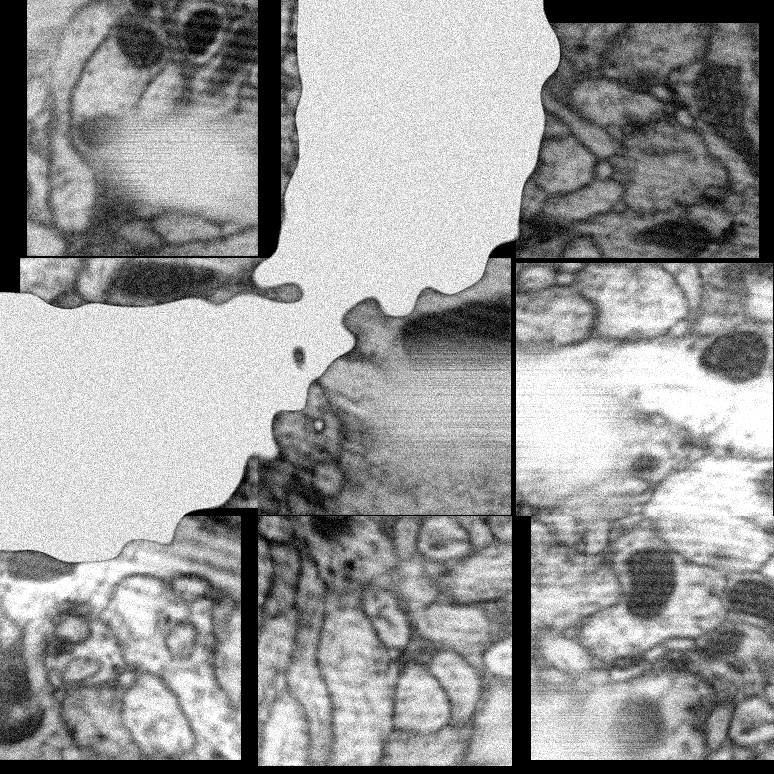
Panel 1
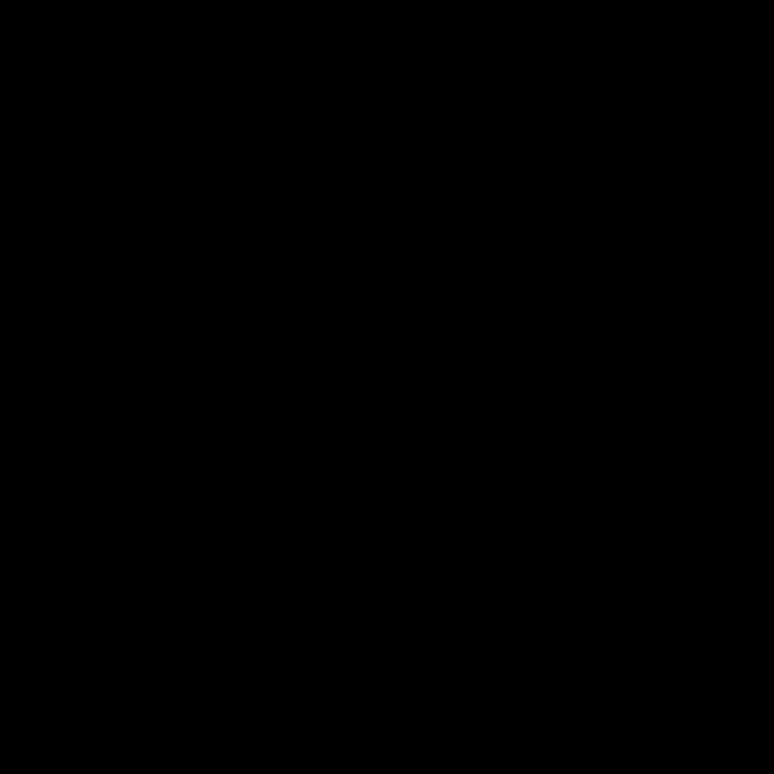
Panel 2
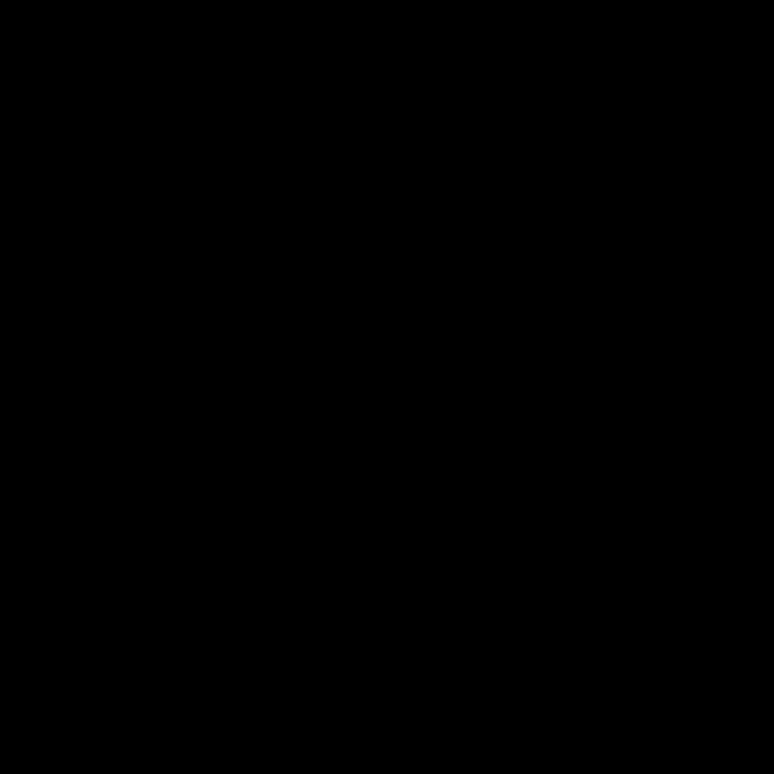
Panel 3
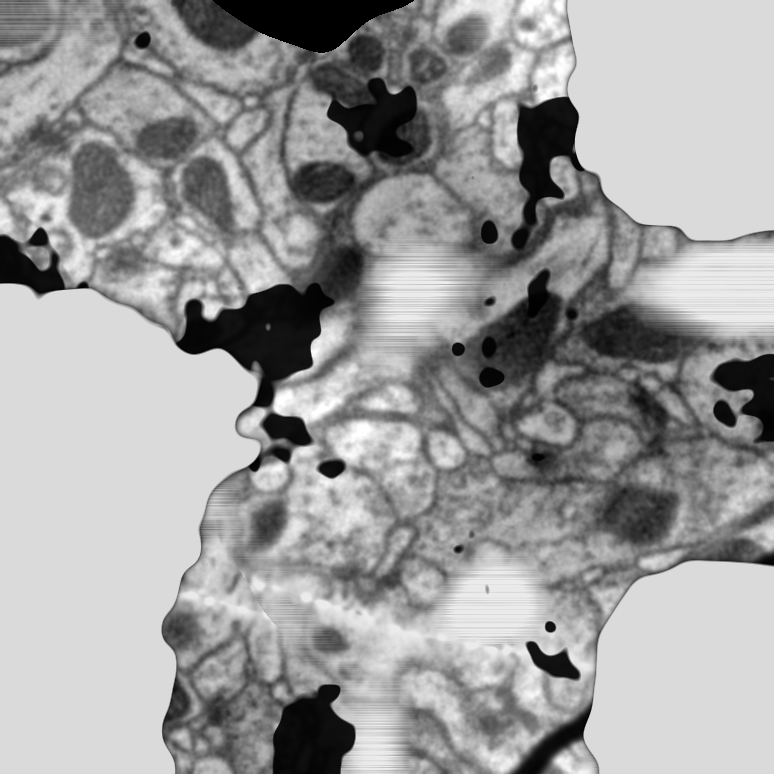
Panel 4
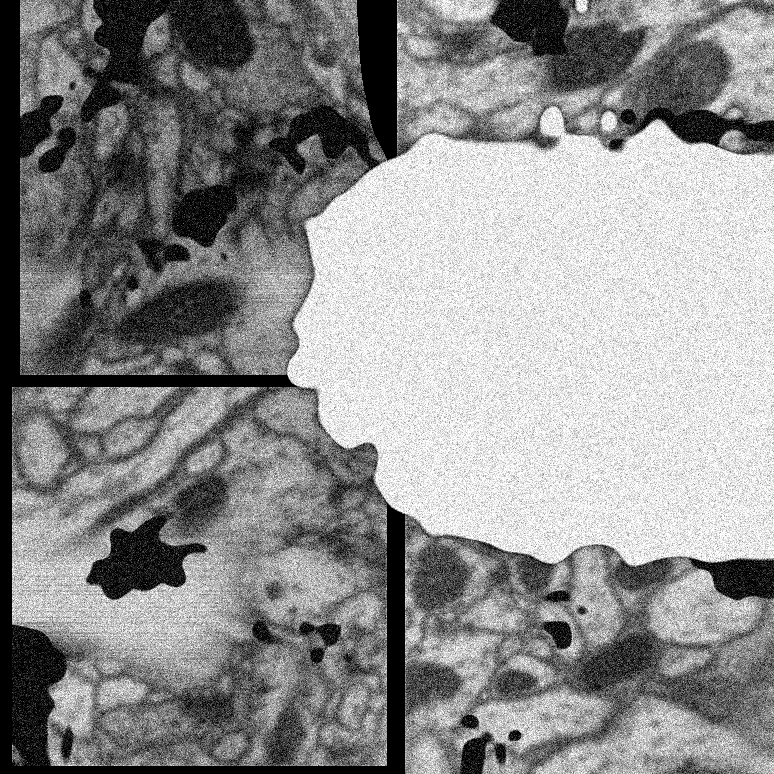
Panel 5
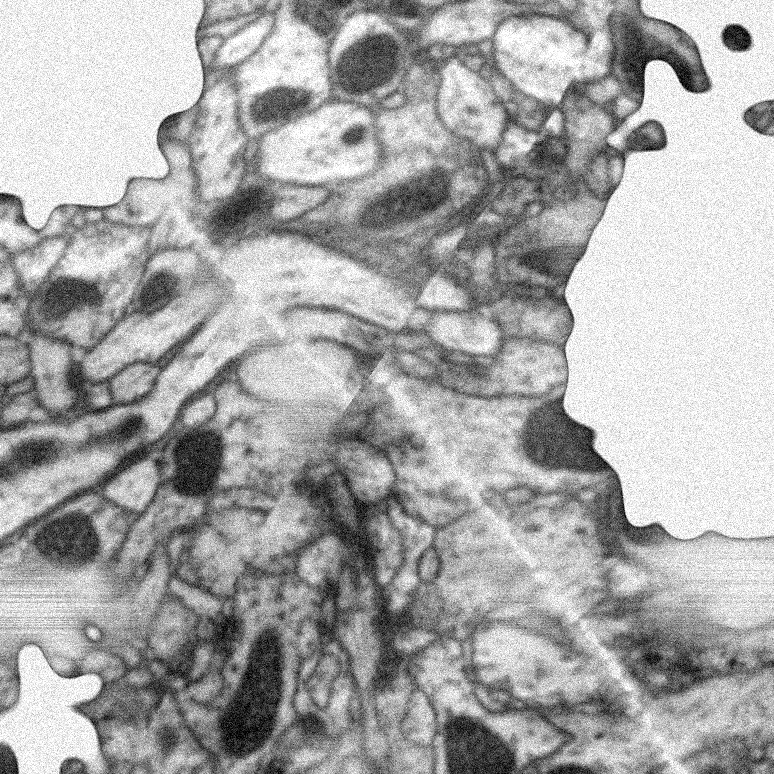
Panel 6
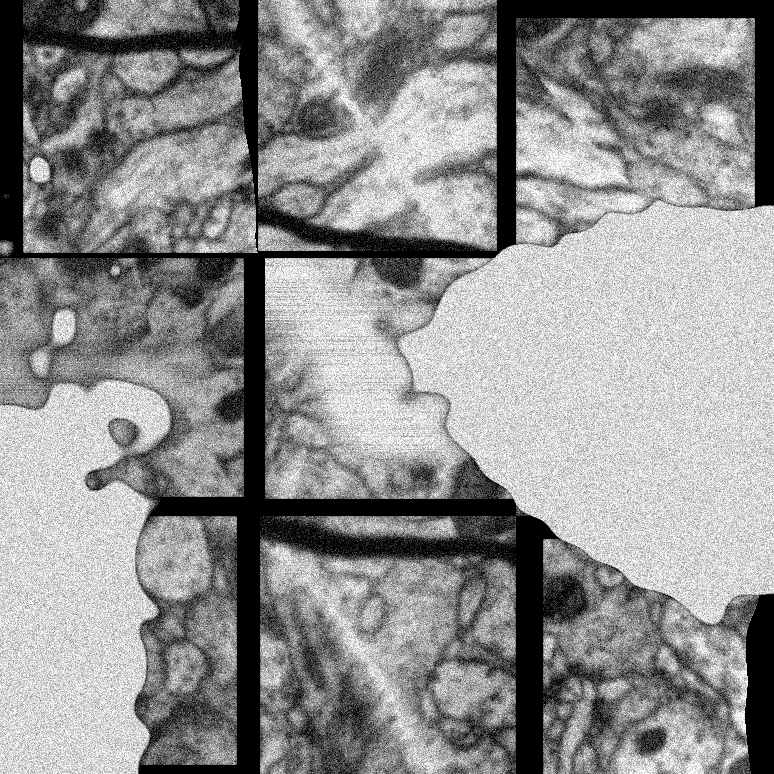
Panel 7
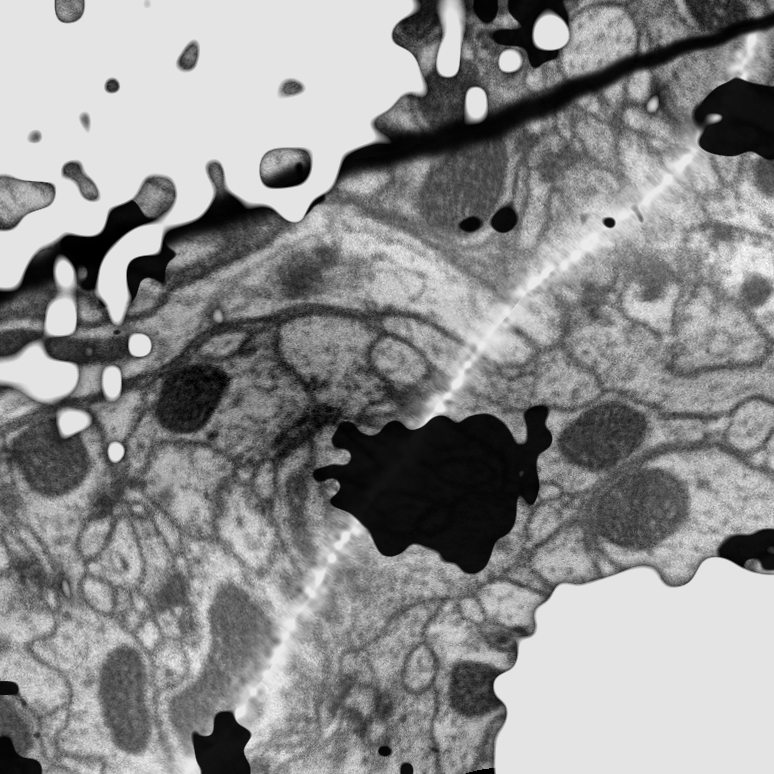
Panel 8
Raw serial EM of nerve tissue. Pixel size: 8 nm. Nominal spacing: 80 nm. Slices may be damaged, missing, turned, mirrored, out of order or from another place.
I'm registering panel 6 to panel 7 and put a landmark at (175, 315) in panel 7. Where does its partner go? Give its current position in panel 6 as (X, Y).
(306, 41)

